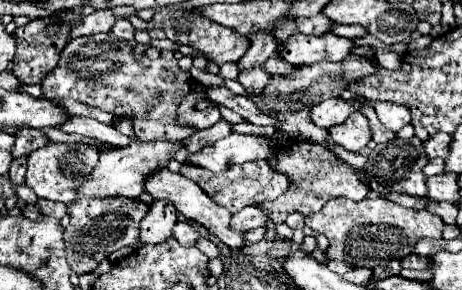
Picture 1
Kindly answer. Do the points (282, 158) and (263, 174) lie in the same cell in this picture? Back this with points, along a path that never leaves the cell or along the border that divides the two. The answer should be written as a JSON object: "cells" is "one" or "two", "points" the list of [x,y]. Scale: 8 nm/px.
{"cells":"two","points":[[290,188],[291,180],[289,179],[289,177],[283,175],[280,171],[275,171],[275,168],[271,167],[271,164],[268,162],[268,159]]}

